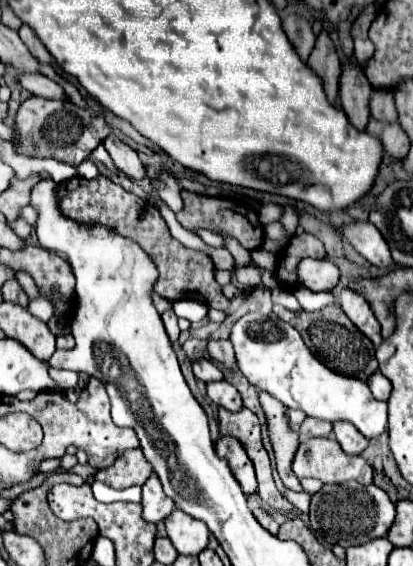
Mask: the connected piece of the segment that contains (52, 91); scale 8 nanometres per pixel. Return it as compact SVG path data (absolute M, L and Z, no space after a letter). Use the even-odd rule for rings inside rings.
M17 70L21 76L21 84L23 88L27 88L29 92L33 92L35 96L47 98L47 100L69 100L69 96L65 94L63 86L53 82L51 78L43 76L43 74L29 74L29 72L21 72Z

